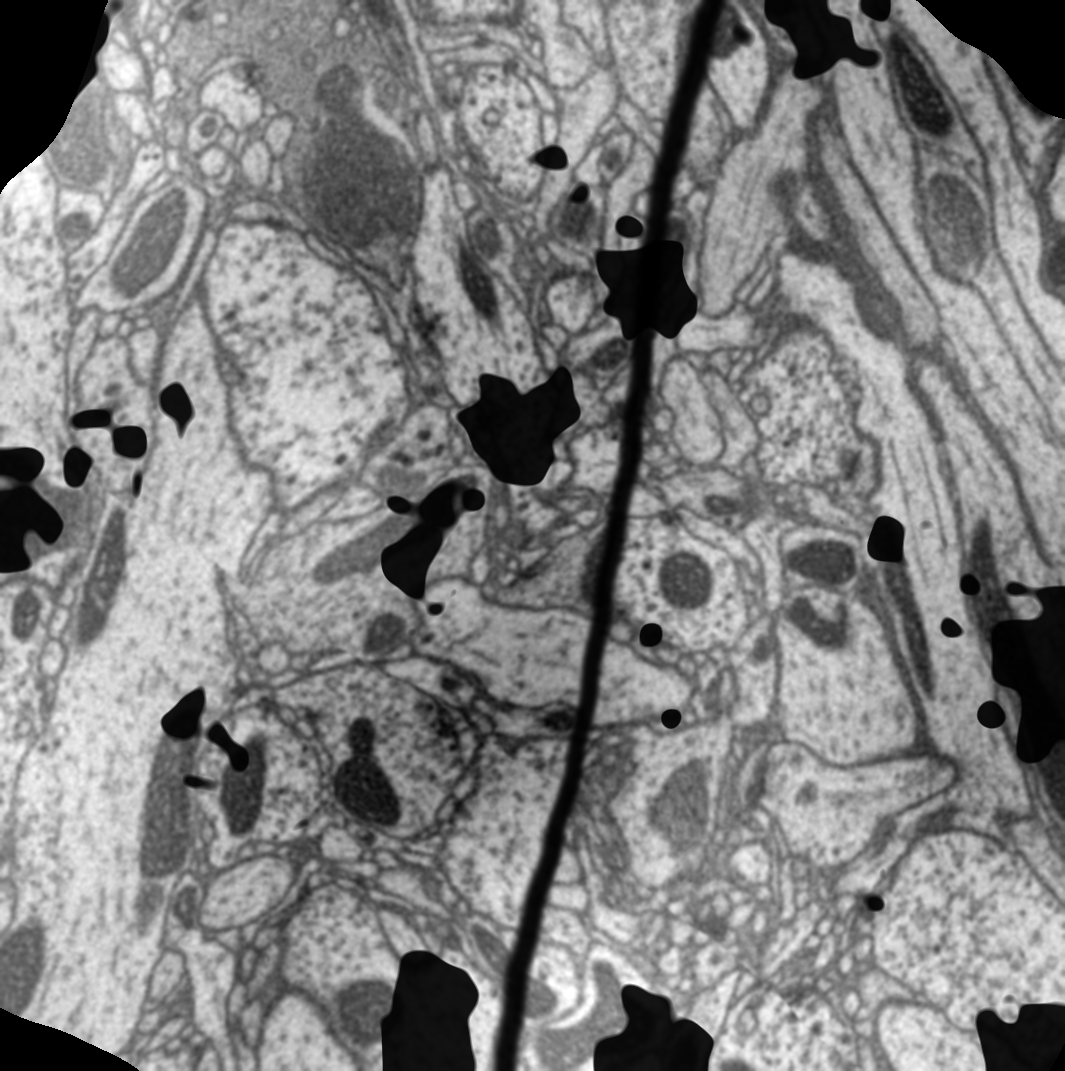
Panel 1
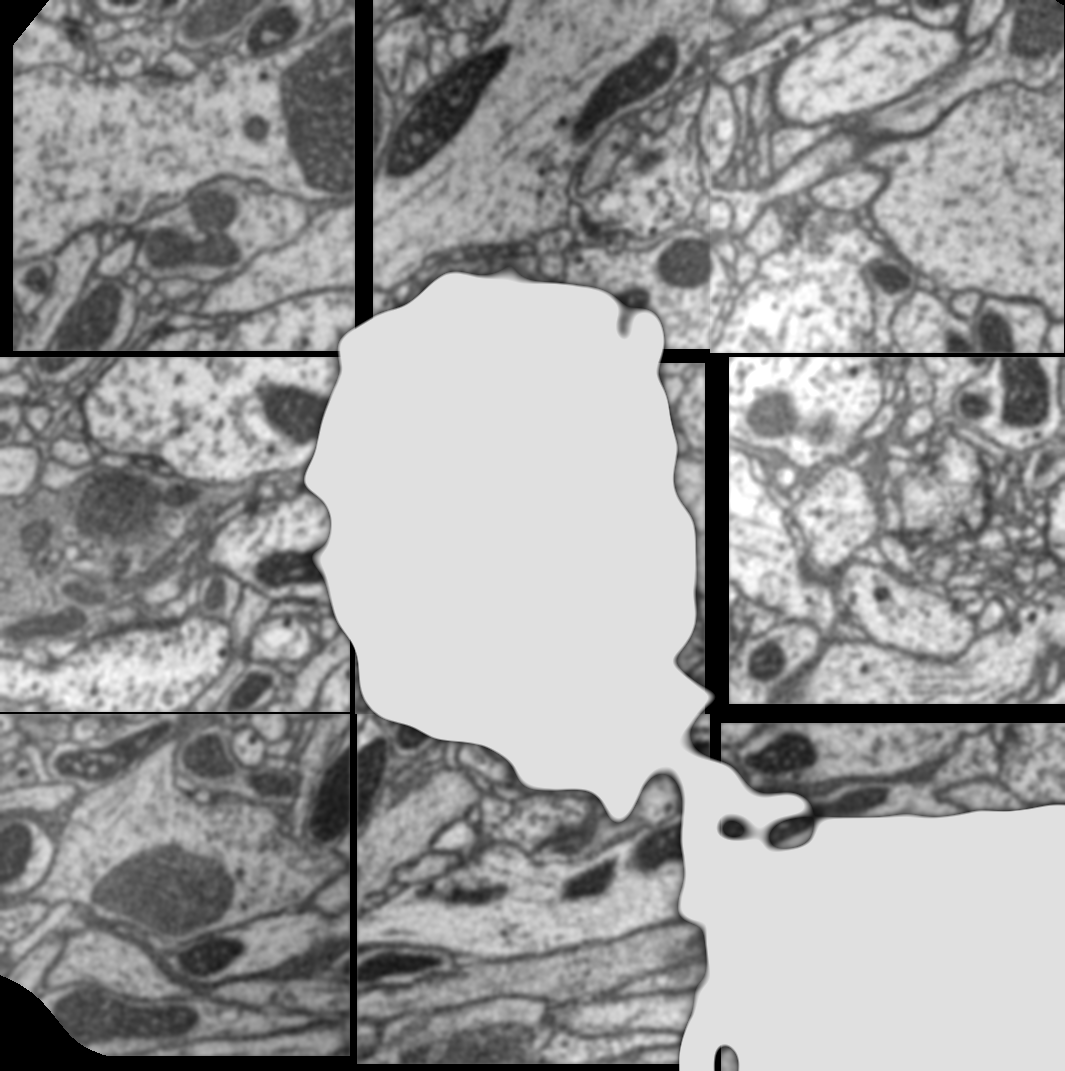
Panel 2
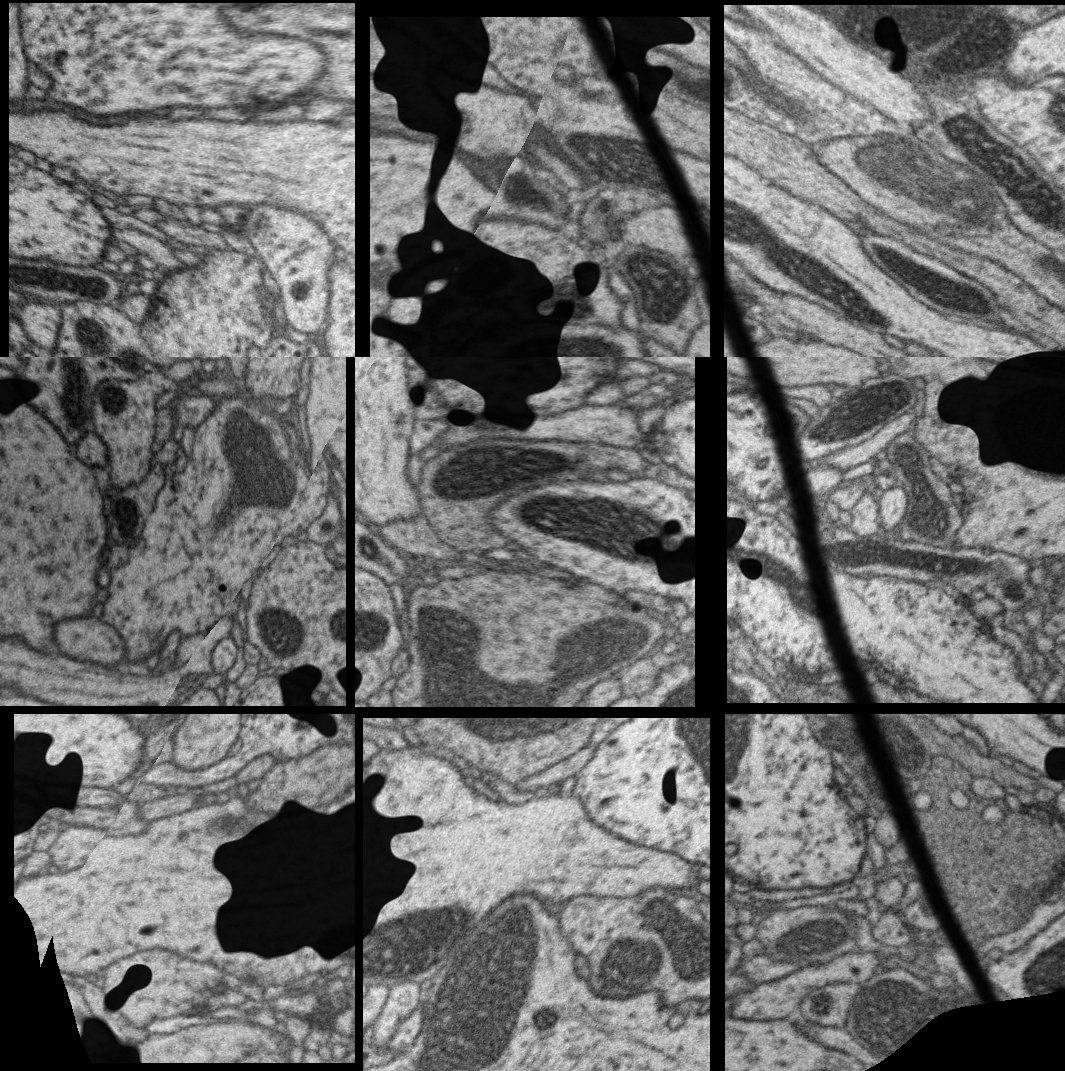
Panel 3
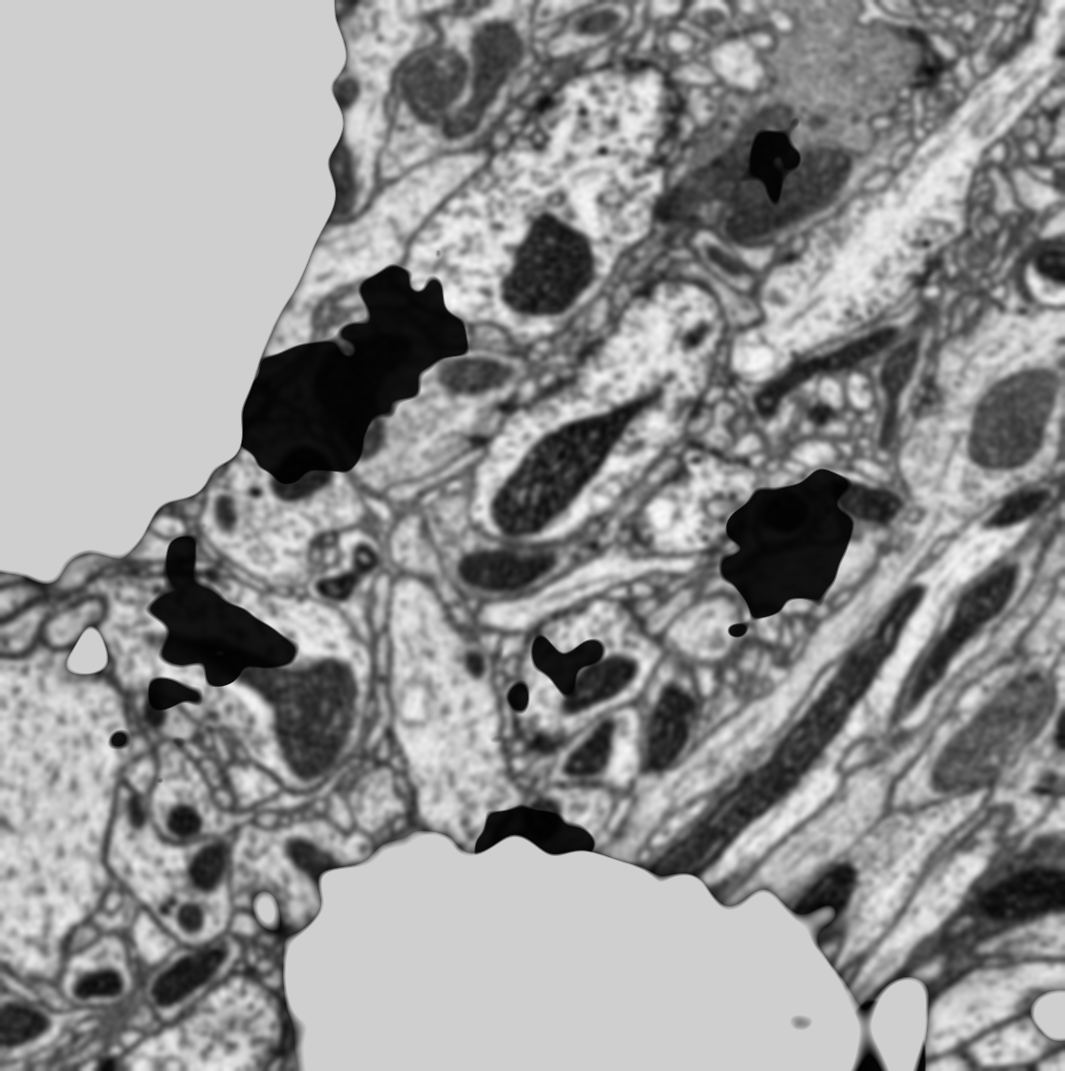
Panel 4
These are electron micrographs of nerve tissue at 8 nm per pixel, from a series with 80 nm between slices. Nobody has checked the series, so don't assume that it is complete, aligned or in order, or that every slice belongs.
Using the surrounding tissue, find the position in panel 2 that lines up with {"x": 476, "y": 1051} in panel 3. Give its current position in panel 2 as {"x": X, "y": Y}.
{"x": 309, "y": 70}

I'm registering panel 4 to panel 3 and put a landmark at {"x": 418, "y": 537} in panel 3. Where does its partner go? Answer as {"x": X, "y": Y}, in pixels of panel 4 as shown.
{"x": 416, "y": 530}

